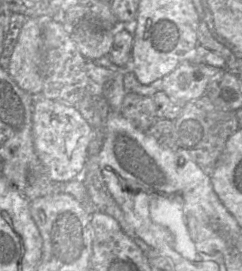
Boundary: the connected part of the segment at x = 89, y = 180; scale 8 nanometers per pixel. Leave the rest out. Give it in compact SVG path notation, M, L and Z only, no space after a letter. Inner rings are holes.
M91 155L89 157L86 164L84 184L86 188L88 188L91 201L97 209L115 218L122 226L125 233L135 241L145 255L154 249L146 241L144 241L127 222L121 207L110 193L102 170L99 167L99 155L98 157L95 155Z

